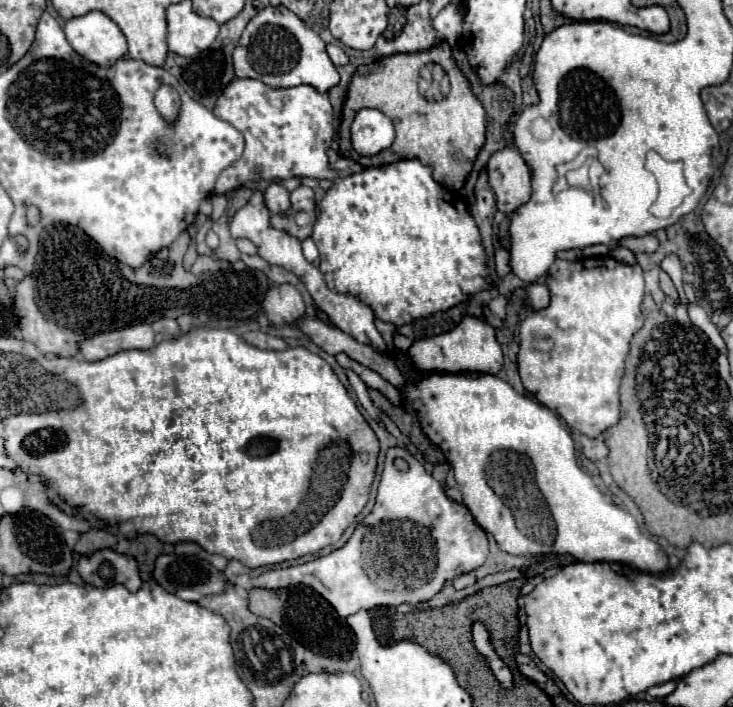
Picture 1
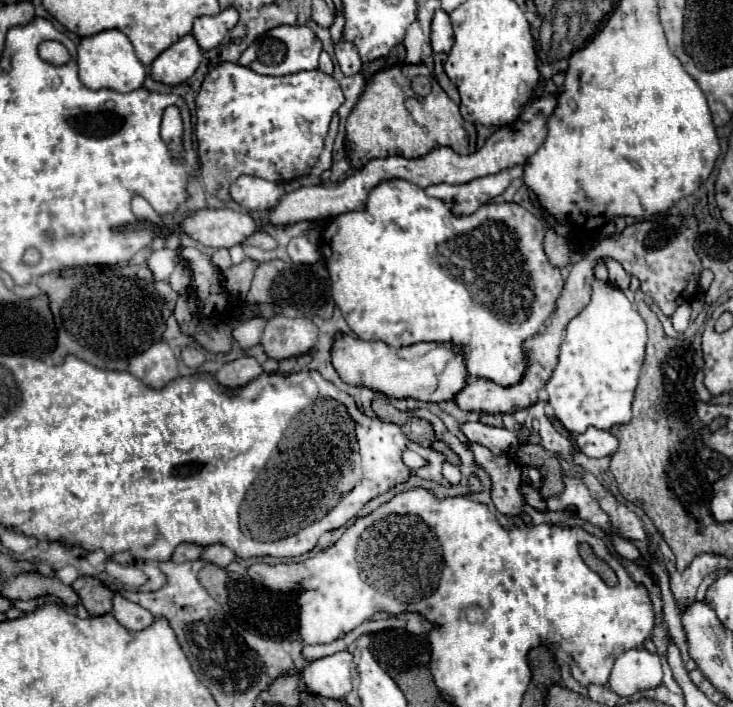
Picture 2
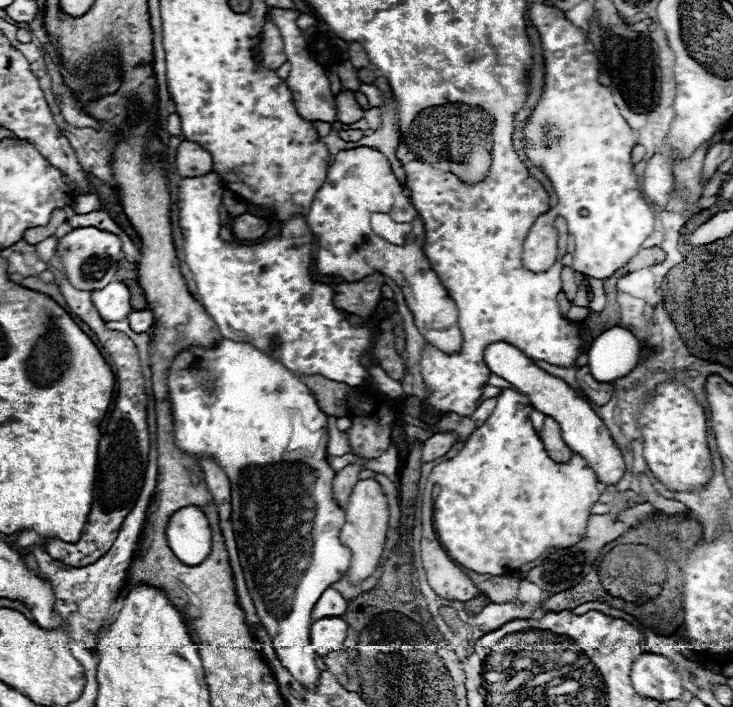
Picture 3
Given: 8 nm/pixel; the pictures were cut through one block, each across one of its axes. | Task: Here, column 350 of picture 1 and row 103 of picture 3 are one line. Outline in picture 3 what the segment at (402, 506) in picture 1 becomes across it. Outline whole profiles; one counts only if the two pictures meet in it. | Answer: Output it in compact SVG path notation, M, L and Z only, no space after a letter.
M540 2L530 4L530 22L540 34L546 74L540 100L522 128L524 154L548 176L554 193L558 196L558 204L538 222L548 222L548 216L564 216L568 220L568 230L576 242L572 268L592 278L608 278L640 250L640 244L654 228L654 212L640 196L636 172L630 164L630 152L636 144L634 134L628 128L626 120L620 116L610 88L598 82L600 62L594 52L588 52L586 36L582 34L582 30L570 24L558 8Z

